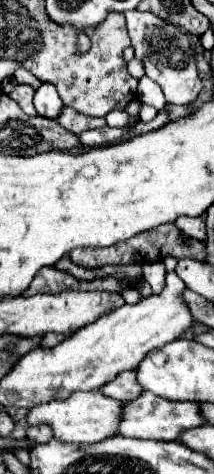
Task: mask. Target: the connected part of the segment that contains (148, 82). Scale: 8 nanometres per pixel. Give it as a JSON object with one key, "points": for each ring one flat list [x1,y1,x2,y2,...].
{"points":[[146,75,138,81,138,99,140,99,142,103,146,103,146,105,156,107,158,111,166,105,166,101,164,101,164,95,162,95,160,87,158,87,152,79,148,79]]}

